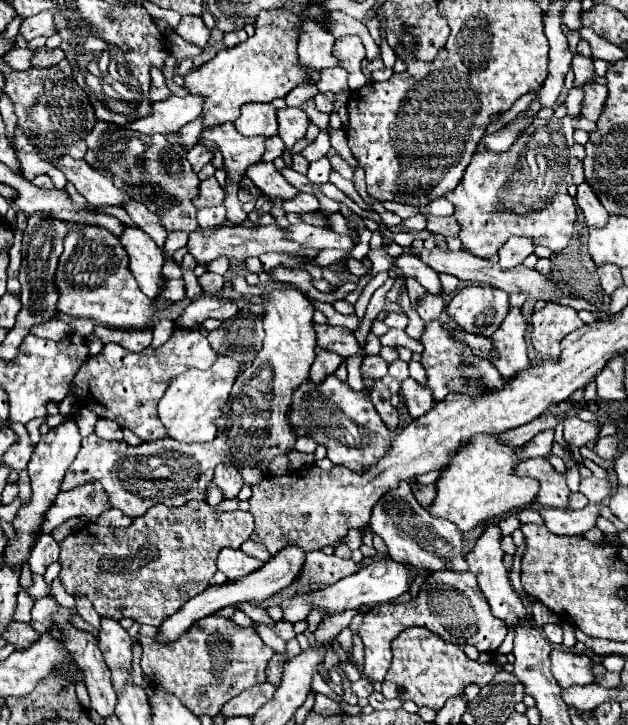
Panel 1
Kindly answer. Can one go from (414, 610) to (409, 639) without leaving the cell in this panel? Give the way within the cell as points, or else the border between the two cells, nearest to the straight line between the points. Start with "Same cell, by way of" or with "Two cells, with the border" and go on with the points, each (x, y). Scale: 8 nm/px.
Two cells, with the border (382, 683), (393, 660), (391, 643), (408, 628), (425, 628), (432, 632), (432, 634), (444, 639), (444, 642), (456, 643), (462, 646)

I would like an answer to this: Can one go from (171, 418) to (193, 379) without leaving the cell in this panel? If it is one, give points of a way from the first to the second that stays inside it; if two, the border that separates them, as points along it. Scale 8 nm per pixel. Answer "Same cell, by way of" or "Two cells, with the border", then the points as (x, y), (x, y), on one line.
Same cell, by way of (179, 399)

